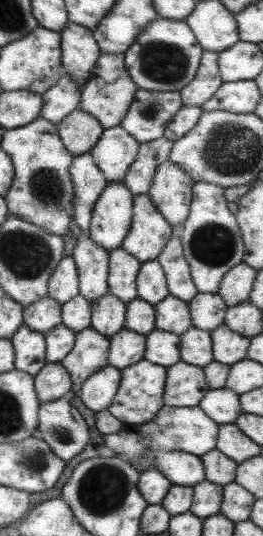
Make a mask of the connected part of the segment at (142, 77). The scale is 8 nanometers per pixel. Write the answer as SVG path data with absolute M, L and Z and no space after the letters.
M157 18L146 25L123 53L125 71L137 89L176 92L196 74L202 49L189 26L182 20Z

